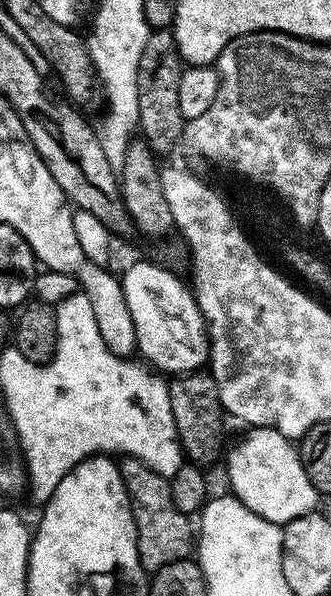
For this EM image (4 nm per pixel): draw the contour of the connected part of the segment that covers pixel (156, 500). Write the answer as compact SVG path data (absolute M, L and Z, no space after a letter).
M123 456L120 468L122 482L130 496L134 526L138 532L138 558L143 569L153 571L168 563L187 560L196 537L192 532L191 518L181 513L176 503L172 503L169 480L135 457Z

